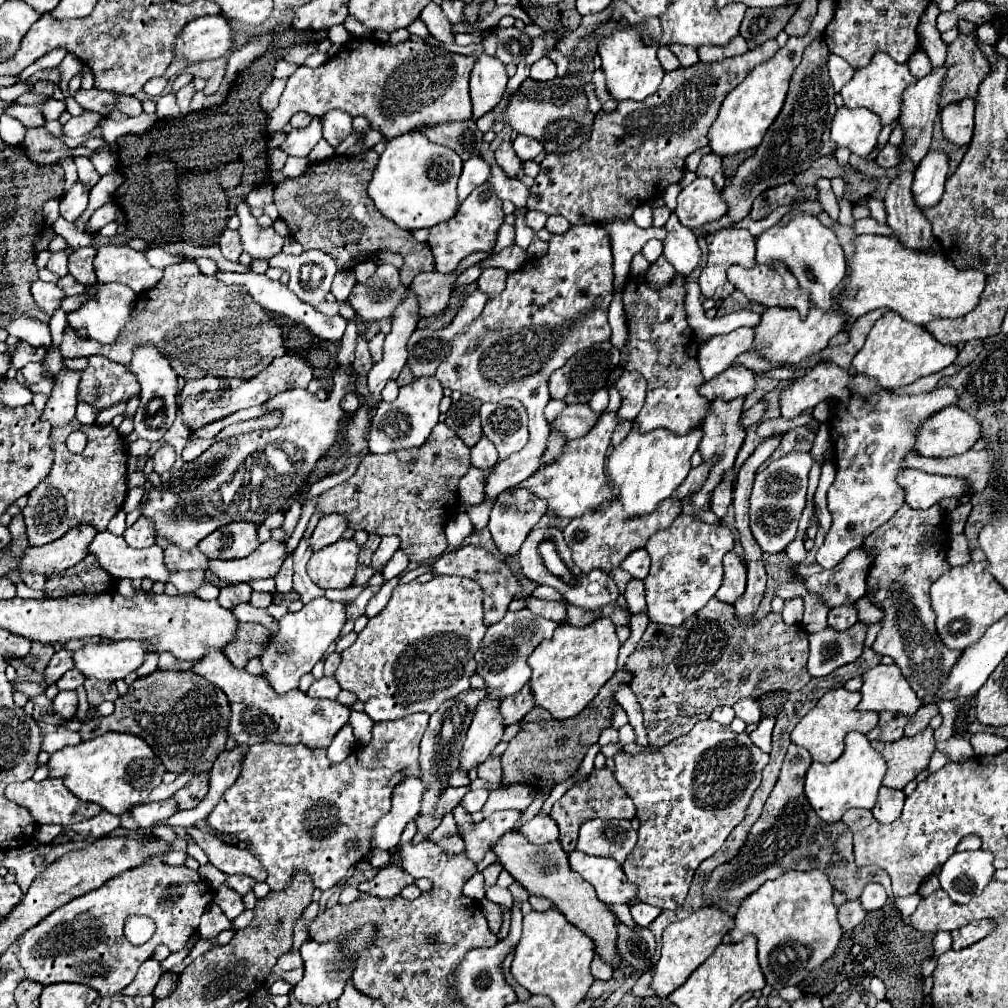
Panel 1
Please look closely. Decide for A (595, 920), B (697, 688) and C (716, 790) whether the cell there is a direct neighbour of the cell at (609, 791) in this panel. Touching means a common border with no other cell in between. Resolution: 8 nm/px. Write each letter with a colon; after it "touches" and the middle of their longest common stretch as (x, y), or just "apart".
A: touches (563, 847)
B: apart
C: touches (627, 792)

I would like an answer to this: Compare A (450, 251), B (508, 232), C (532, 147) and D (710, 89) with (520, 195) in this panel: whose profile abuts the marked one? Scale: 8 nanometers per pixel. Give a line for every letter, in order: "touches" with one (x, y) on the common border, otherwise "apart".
A: touches (494, 191)
B: apart
C: apart
D: touches (526, 198)

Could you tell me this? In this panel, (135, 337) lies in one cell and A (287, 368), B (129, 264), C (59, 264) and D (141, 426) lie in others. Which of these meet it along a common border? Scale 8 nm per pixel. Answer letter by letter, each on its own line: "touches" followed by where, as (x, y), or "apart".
A: touches (238, 377)
B: touches (153, 285)
C: apart
D: touches (159, 352)

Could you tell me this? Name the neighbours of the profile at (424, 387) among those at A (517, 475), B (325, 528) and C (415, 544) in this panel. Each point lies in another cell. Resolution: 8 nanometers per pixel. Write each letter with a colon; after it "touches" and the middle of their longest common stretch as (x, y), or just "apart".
A: touches (439, 381)
B: apart
C: touches (406, 448)

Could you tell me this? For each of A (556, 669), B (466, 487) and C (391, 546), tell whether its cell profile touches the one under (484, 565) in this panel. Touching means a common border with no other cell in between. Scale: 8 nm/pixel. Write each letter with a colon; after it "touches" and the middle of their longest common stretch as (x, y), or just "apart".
A: apart
B: apart
C: apart

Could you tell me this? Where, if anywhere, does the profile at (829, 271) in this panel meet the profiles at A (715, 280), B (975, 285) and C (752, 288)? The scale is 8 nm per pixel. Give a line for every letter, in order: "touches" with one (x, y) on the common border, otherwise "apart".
A: touches (755, 250)
B: touches (841, 282)
C: touches (792, 273)

